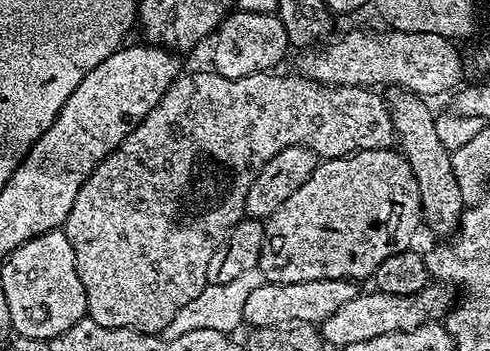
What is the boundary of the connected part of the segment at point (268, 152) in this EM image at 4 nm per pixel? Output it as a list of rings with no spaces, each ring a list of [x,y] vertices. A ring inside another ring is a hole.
[[[212,69],[206,71],[189,71],[178,75],[171,89],[163,93],[159,105],[139,121],[139,125],[131,132],[107,158],[94,169],[91,177],[79,189],[79,197],[75,197],[75,205],[71,205],[71,213],[63,228],[67,241],[71,241],[71,249],[75,249],[75,265],[79,273],[79,281],[83,281],[83,289],[87,297],[85,310],[88,318],[94,319],[104,327],[122,327],[132,331],[141,331],[145,335],[160,333],[171,321],[175,321],[175,313],[183,309],[183,305],[195,301],[199,293],[209,283],[207,265],[211,265],[211,257],[215,257],[215,249],[225,243],[225,239],[235,229],[235,225],[246,218],[245,202],[247,193],[251,193],[251,185],[255,185],[255,177],[275,157],[275,153],[283,153],[283,149],[306,147],[317,154],[318,160],[344,159],[356,151],[383,151],[392,148],[395,134],[392,113],[386,96],[368,87],[328,87],[326,83],[316,83],[300,73],[293,75],[277,75],[278,73],[255,73],[251,77],[223,77]]]

